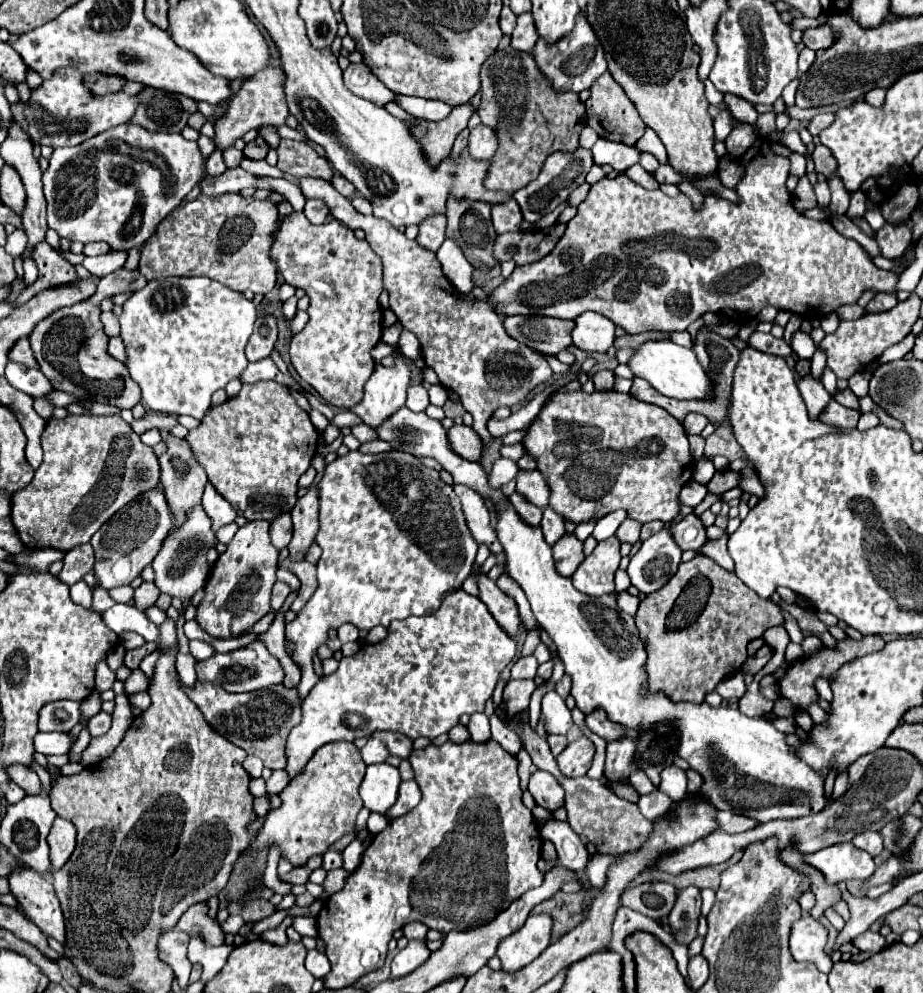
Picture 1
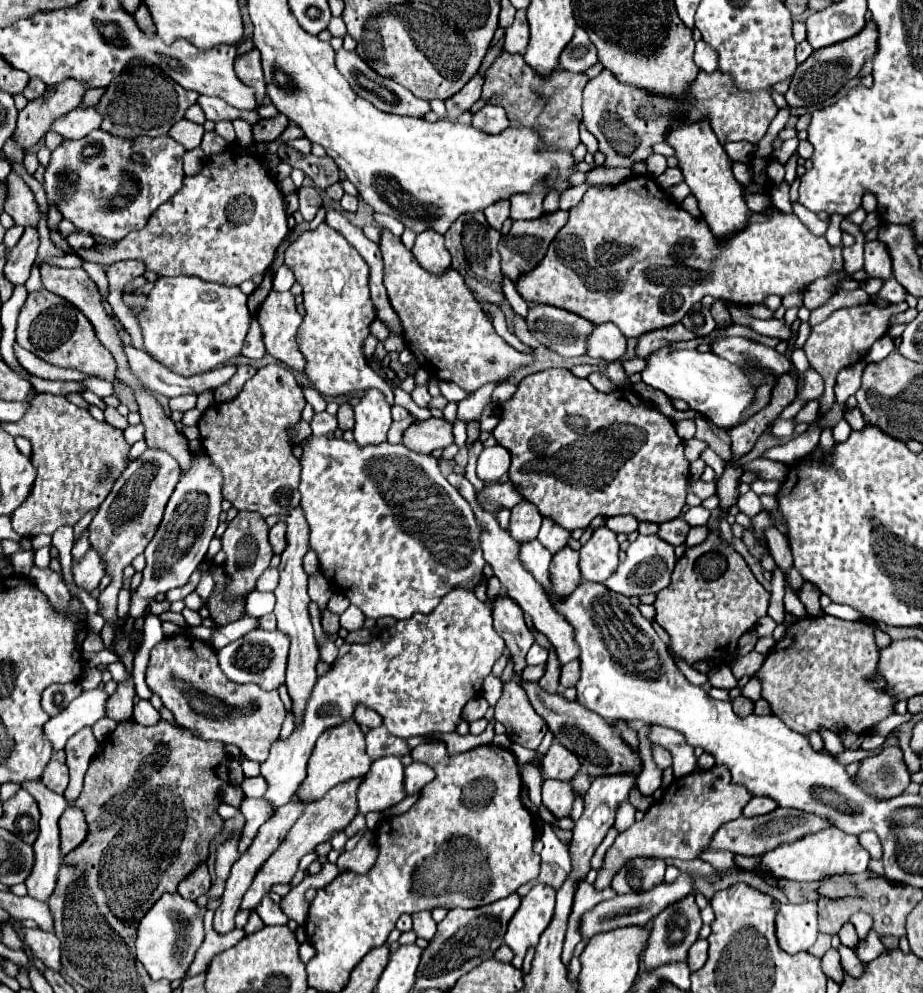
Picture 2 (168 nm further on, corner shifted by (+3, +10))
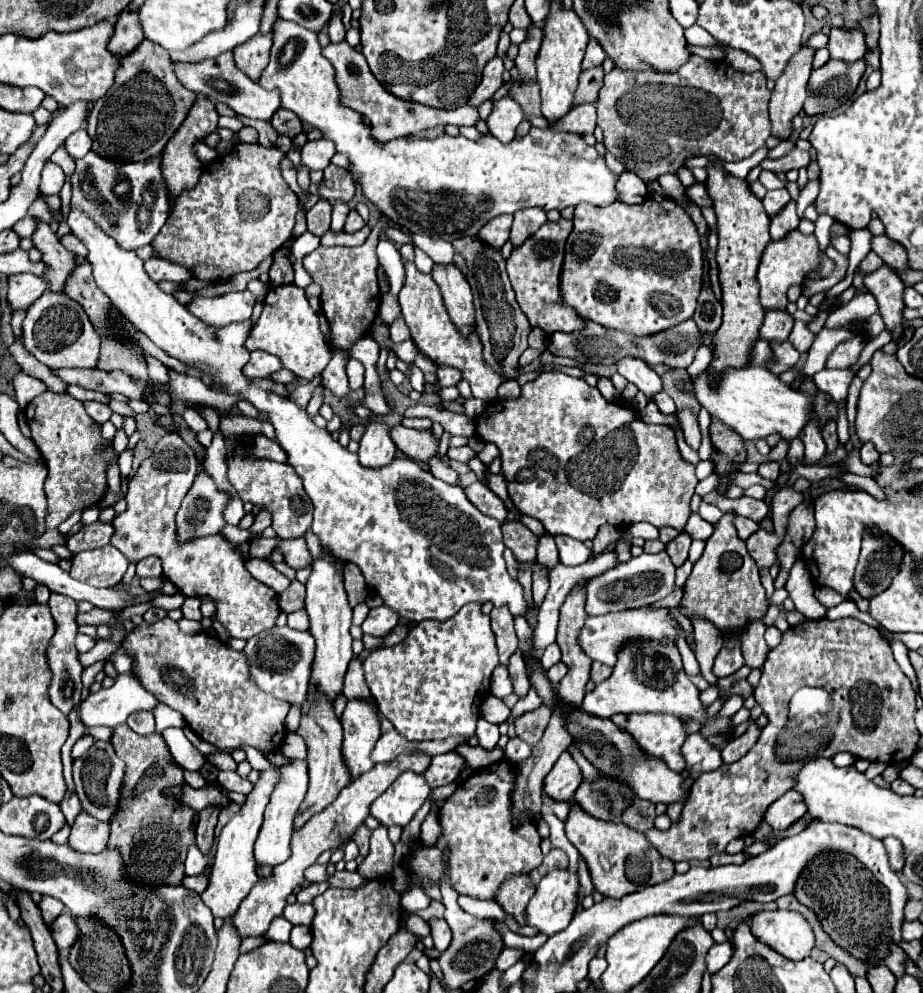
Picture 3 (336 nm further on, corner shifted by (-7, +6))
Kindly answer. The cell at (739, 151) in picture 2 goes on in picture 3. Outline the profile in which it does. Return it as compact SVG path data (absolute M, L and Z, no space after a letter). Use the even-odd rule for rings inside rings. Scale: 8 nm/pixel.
M792 149L788 151L784 157L780 159L764 159L760 163L762 169L768 169L768 171L790 171L790 169L802 169L802 167L808 167L810 163L810 155L808 151L800 151L800 149Z

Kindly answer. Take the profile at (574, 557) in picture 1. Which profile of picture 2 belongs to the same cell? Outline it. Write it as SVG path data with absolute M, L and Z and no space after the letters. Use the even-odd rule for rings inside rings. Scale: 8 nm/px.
M566 545L558 553L554 553L550 563L550 575L552 575L552 587L556 589L556 595L560 593L560 597L564 597L572 593L572 587L582 579L578 569L578 551Z

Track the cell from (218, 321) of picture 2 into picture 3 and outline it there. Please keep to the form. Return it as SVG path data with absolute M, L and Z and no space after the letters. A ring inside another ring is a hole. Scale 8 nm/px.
M246 289L240 293L226 293L220 297L200 297L194 295L188 311L192 311L198 319L222 327L236 321L246 321L252 315L256 297Z

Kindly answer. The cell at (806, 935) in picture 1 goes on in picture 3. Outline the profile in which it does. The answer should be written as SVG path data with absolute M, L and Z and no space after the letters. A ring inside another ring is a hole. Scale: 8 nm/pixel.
M760 911L748 919L752 935L790 961L800 961L814 947L814 933L796 911Z

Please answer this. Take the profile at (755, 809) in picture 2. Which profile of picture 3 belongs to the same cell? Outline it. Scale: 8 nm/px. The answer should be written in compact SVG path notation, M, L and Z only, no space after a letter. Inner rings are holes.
M790 789L786 795L782 795L778 801L772 803L772 807L766 811L764 821L772 829L788 829L794 821L798 821L806 813L806 803L800 791Z

